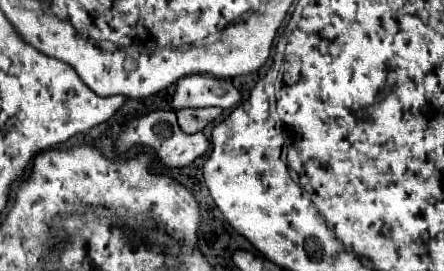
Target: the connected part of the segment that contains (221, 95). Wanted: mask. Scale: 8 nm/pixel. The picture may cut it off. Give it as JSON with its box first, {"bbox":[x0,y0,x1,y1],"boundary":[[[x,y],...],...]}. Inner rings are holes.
{"bbox":[172,75,242,109],"boundary":[[[188,75],[178,81],[176,95],[172,99],[174,109],[184,107],[220,107],[234,109],[240,105],[242,93],[232,81],[216,79],[210,75]]]}

